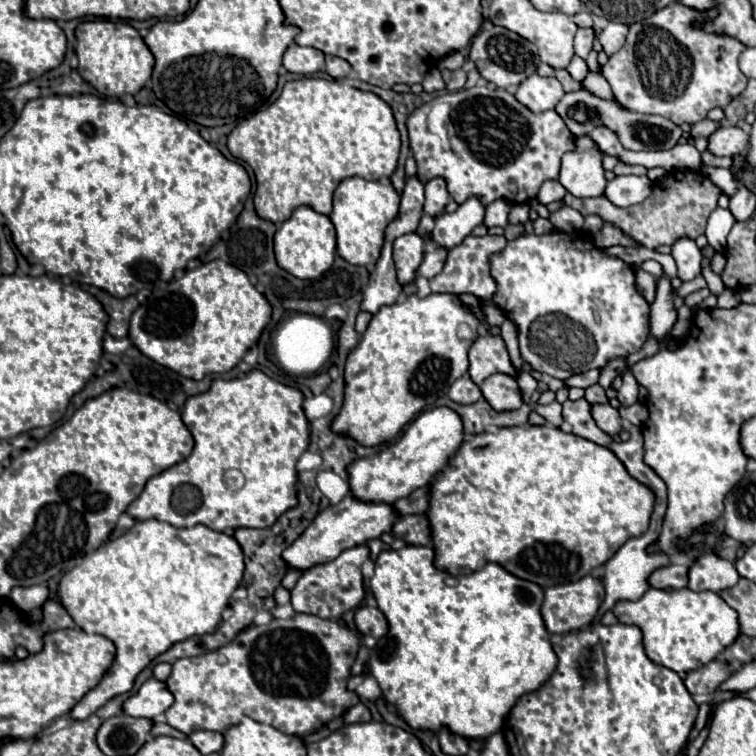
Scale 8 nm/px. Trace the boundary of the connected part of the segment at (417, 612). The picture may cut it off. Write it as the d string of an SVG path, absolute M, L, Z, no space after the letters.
M405 546L401 550L387 550L377 556L375 574L369 582L369 588L377 600L379 610L385 614L385 618L389 622L389 632L377 640L377 646L369 654L367 666L369 666L369 674L379 682L385 702L395 706L397 712L401 714L401 718L413 730L431 730L437 734L437 728L441 728L441 724L449 724L449 732L457 732L457 736L465 736L467 740L485 740L485 736L493 736L493 732L501 732L503 722L505 722L509 710L513 708L513 704L525 692L535 692L537 688L543 688L557 668L557 656L551 648L549 632L547 632L541 612L539 612L541 604L543 604L543 590L533 582L515 578L513 574L503 570L499 564L485 564L481 570L465 574L465 576L457 576L457 578L449 575L445 579L445 576L447 576L445 572L441 572L433 566L433 548L427 548L427 546Z

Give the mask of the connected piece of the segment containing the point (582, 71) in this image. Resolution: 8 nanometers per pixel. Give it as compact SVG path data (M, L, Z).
M573 56L573 60L569 62L569 66L567 66L567 72L573 76L573 80L583 80L585 78L585 74L587 74L587 64L585 64L585 60L581 60L579 56Z

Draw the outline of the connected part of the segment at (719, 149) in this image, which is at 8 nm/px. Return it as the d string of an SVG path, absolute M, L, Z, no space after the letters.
M721 126L709 138L707 150L715 156L735 156L743 154L749 146L747 134L737 126Z

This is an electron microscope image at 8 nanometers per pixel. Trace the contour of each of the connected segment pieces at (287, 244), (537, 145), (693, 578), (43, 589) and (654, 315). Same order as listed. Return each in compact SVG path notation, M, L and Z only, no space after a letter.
M299 206L293 210L291 218L285 220L273 238L273 250L277 264L293 274L295 278L315 280L323 272L327 272L335 258L335 228L329 216L315 212L309 206Z
M495 86L463 88L441 98L451 104L451 126L447 130L451 150L445 150L427 128L429 104L419 106L407 118L409 148L423 184L441 176L457 204L463 204L469 196L477 196L485 206L493 200L505 200L515 206L529 204L545 180L559 178L561 156L573 150L575 136L555 110L533 114L513 94Z
M711 552L711 554L697 558L695 564L689 568L687 586L695 592L701 592L701 590L719 592L719 590L735 586L737 580L739 580L739 574L735 566L729 560L721 558L719 554Z
M39 584L39 586L29 586L29 588L15 588L9 598L19 612L27 614L29 610L43 606L43 602L47 600L47 586Z
M661 274L657 278L659 294L651 304L649 312L649 336L655 340L667 340L667 330L671 328L673 320L677 320L677 310L673 307L673 290L670 278Z

